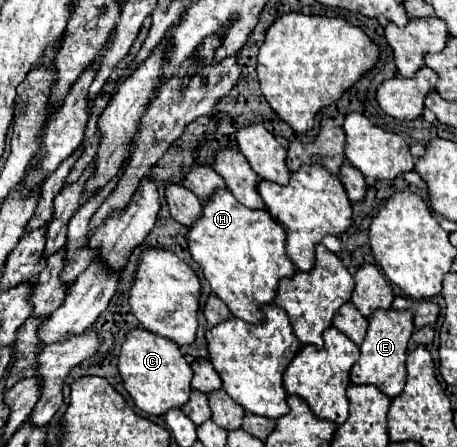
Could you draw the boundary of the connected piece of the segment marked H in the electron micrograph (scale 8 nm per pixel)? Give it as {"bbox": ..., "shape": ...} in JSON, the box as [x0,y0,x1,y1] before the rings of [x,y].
{"bbox":[188,189,296,323],"shape":[[[228,189],[214,191],[198,217],[188,227],[188,251],[204,273],[214,295],[218,295],[230,313],[248,323],[260,323],[260,305],[270,303],[276,295],[278,281],[290,277],[296,267],[286,257],[286,233],[266,209],[248,209],[230,195]]]}

